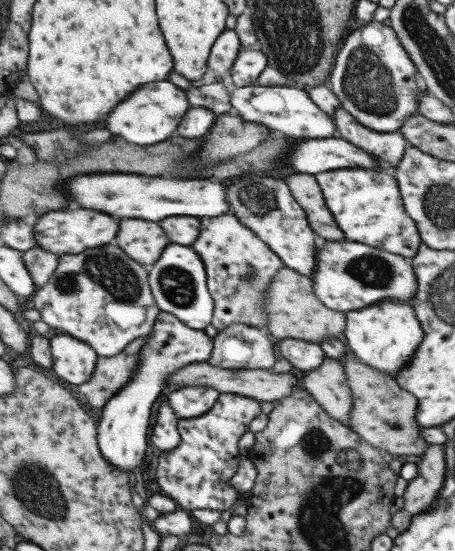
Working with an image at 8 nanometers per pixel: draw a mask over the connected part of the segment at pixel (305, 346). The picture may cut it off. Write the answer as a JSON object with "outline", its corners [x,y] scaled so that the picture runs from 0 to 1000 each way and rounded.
{"outline":[[[651,613],[609,617],[620,650],[629,650],[653,675],[703,666],[719,646],[705,624]]]}

